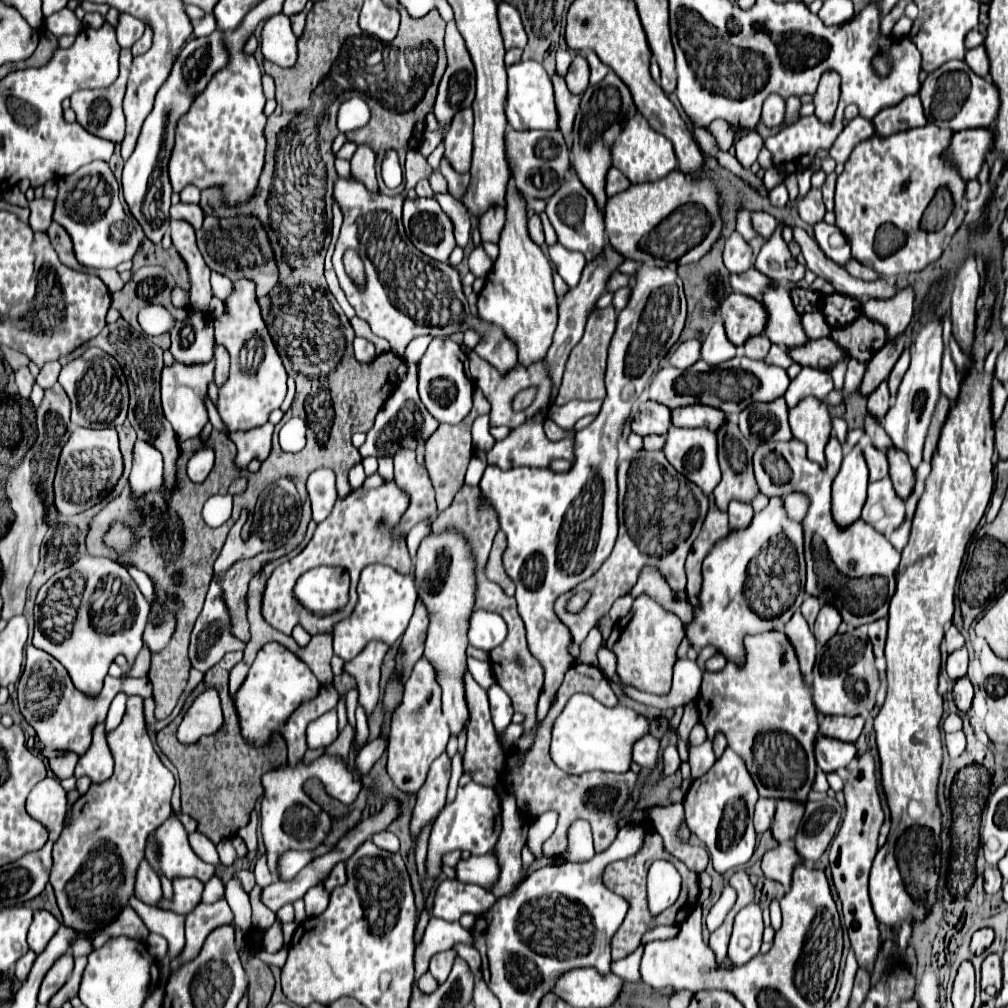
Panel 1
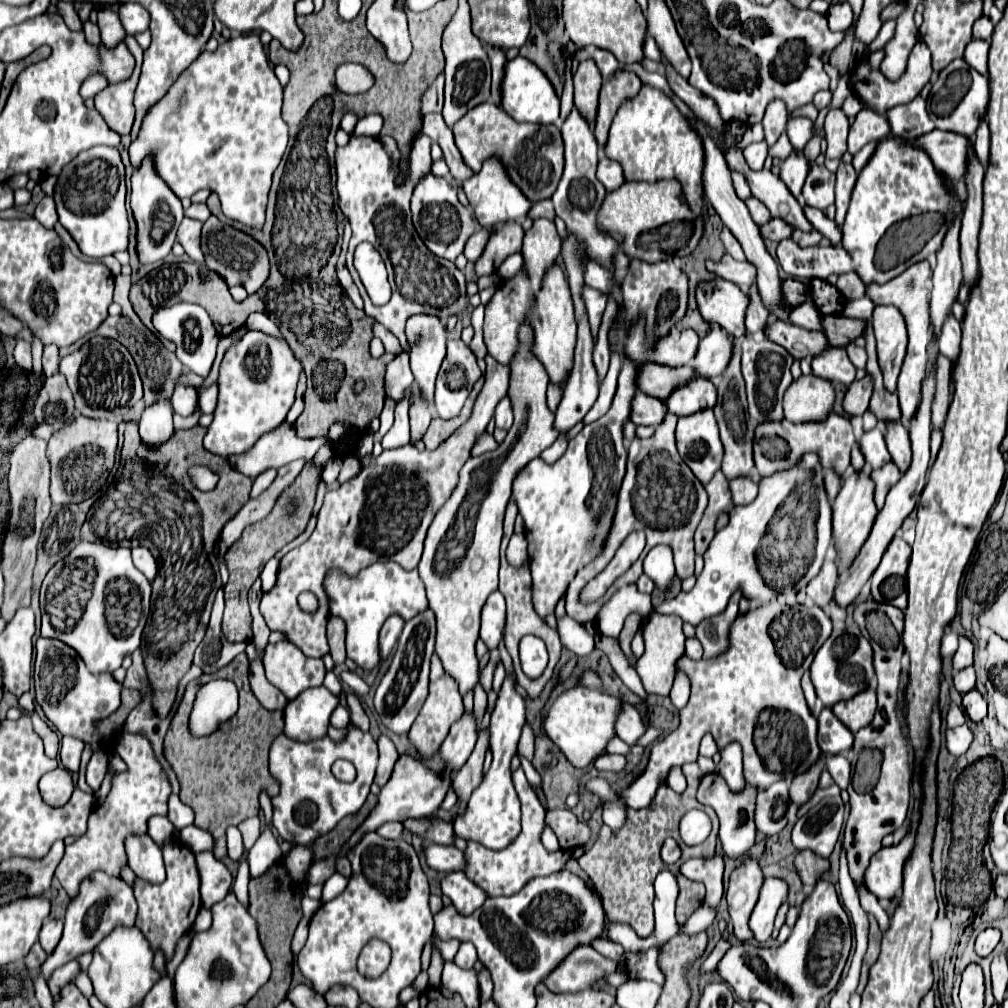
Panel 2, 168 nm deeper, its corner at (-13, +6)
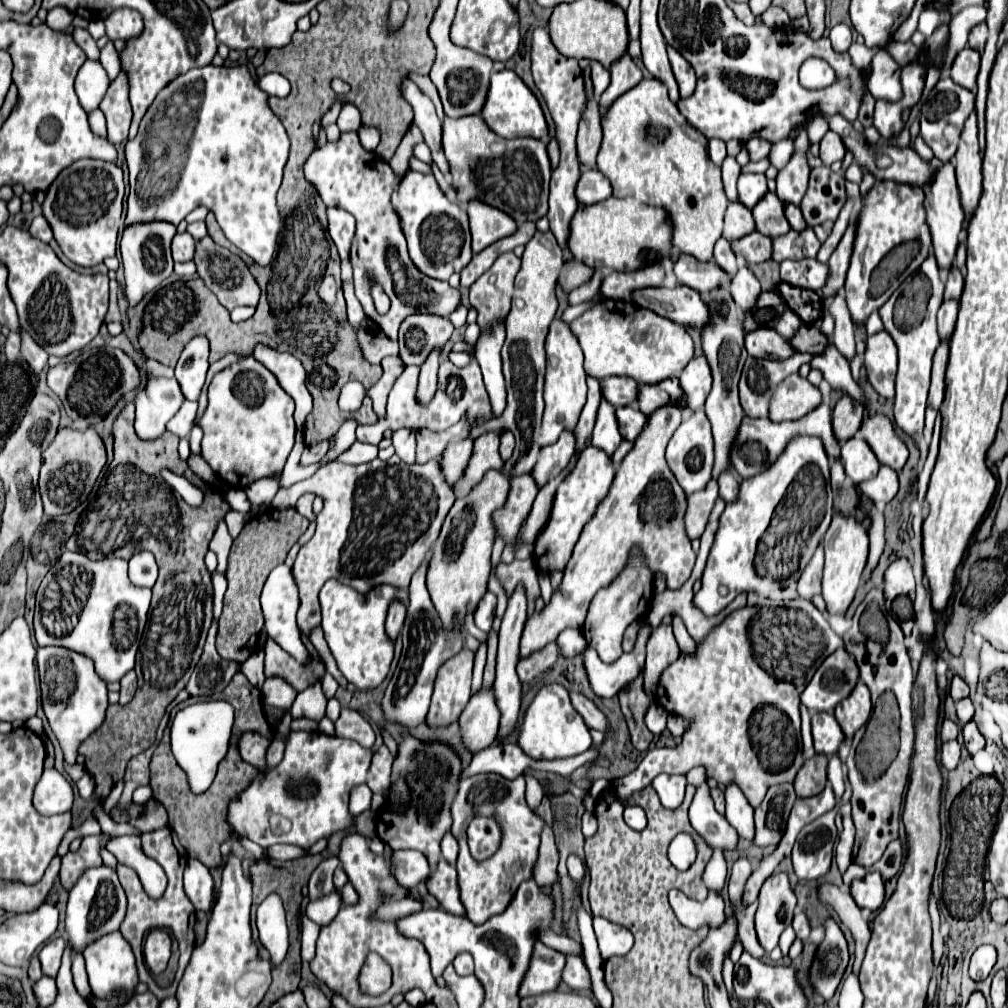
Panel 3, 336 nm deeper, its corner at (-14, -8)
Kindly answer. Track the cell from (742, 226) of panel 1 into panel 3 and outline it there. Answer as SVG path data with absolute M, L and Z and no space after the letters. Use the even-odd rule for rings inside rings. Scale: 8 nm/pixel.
M727 156L723 166L723 186L725 186L725 194L727 194L727 200L729 202L739 202L739 194L737 194L737 178L741 174L741 166L735 158Z

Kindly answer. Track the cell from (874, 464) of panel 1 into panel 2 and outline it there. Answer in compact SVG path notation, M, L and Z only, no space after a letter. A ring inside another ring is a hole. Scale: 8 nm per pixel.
M872 428L868 432L864 432L858 440L860 452L864 456L864 460L872 466L872 468L880 468L882 464L890 462L890 454L886 452L886 444L882 440L882 430L880 428Z

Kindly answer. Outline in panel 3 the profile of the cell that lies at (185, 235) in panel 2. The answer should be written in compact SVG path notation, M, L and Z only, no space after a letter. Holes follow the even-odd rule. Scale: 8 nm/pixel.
M189 232L175 234L171 250L173 250L173 260L175 262L189 262L189 260L193 260L193 256L195 256L195 240L193 240L193 236Z

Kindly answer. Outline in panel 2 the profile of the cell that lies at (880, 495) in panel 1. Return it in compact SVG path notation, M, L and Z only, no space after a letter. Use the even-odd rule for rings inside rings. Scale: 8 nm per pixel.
M888 462L888 464L884 464L882 468L876 468L876 470L870 472L870 478L872 478L874 484L876 484L874 502L876 502L876 508L878 508L878 510L882 508L888 490L898 482L900 476L902 476L902 474L900 474L900 470L898 470L898 466L896 466L894 462Z

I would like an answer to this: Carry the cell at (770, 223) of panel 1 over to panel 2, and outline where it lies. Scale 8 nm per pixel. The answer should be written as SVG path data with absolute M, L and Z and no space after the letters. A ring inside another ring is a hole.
M750 196L750 198L746 198L746 202L744 202L744 204L748 206L750 216L752 216L752 220L754 220L758 226L770 220L770 212L766 212L766 206L764 206L764 204L762 204L758 198Z

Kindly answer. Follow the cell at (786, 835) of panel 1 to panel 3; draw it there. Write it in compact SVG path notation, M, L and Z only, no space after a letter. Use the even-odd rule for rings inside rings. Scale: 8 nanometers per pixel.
M815 754L813 758L805 760L803 768L795 778L795 794L801 798L815 796L825 788L827 782L827 756Z

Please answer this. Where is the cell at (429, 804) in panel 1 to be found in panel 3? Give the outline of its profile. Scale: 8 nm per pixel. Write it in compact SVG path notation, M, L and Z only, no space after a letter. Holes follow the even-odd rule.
M493 692L475 694L459 718L461 740L465 748L475 754L493 744L499 728L499 710Z

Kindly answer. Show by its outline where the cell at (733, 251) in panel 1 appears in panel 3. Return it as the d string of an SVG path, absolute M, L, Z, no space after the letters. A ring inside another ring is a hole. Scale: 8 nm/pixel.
M719 238L717 244L715 244L715 254L713 254L715 262L731 276L735 276L735 270L739 270L737 266L737 258L733 254L733 248L731 248L731 242L725 240L725 238Z

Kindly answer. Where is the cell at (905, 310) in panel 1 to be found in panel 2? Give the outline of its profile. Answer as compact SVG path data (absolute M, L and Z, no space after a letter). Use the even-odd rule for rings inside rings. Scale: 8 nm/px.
M876 306L872 324L884 384L886 388L890 388L890 392L894 392L900 366L906 354L906 324L902 320L902 314L894 306Z

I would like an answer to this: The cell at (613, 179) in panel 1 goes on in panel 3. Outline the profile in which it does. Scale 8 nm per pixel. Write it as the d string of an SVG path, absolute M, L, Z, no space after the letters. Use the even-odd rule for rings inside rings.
M585 170L577 182L575 196L583 204L597 204L611 196L611 182L599 174L599 170Z

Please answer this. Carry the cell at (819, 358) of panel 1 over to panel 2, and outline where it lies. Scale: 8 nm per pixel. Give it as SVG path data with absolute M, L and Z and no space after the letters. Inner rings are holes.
M786 320L768 322L764 328L764 334L768 340L780 344L798 360L804 356L816 356L822 348L828 346L826 340L822 340L822 332L810 332Z

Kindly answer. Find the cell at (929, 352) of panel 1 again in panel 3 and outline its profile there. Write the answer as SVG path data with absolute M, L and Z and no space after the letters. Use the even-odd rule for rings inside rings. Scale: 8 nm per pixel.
M951 162L943 164L935 178L923 186L925 190L925 208L927 208L927 224L931 228L933 246L935 246L935 258L939 262L939 270L943 276L949 274L955 262L955 252L959 246L959 234L963 230L963 208L959 202L959 188L955 182L955 168Z

